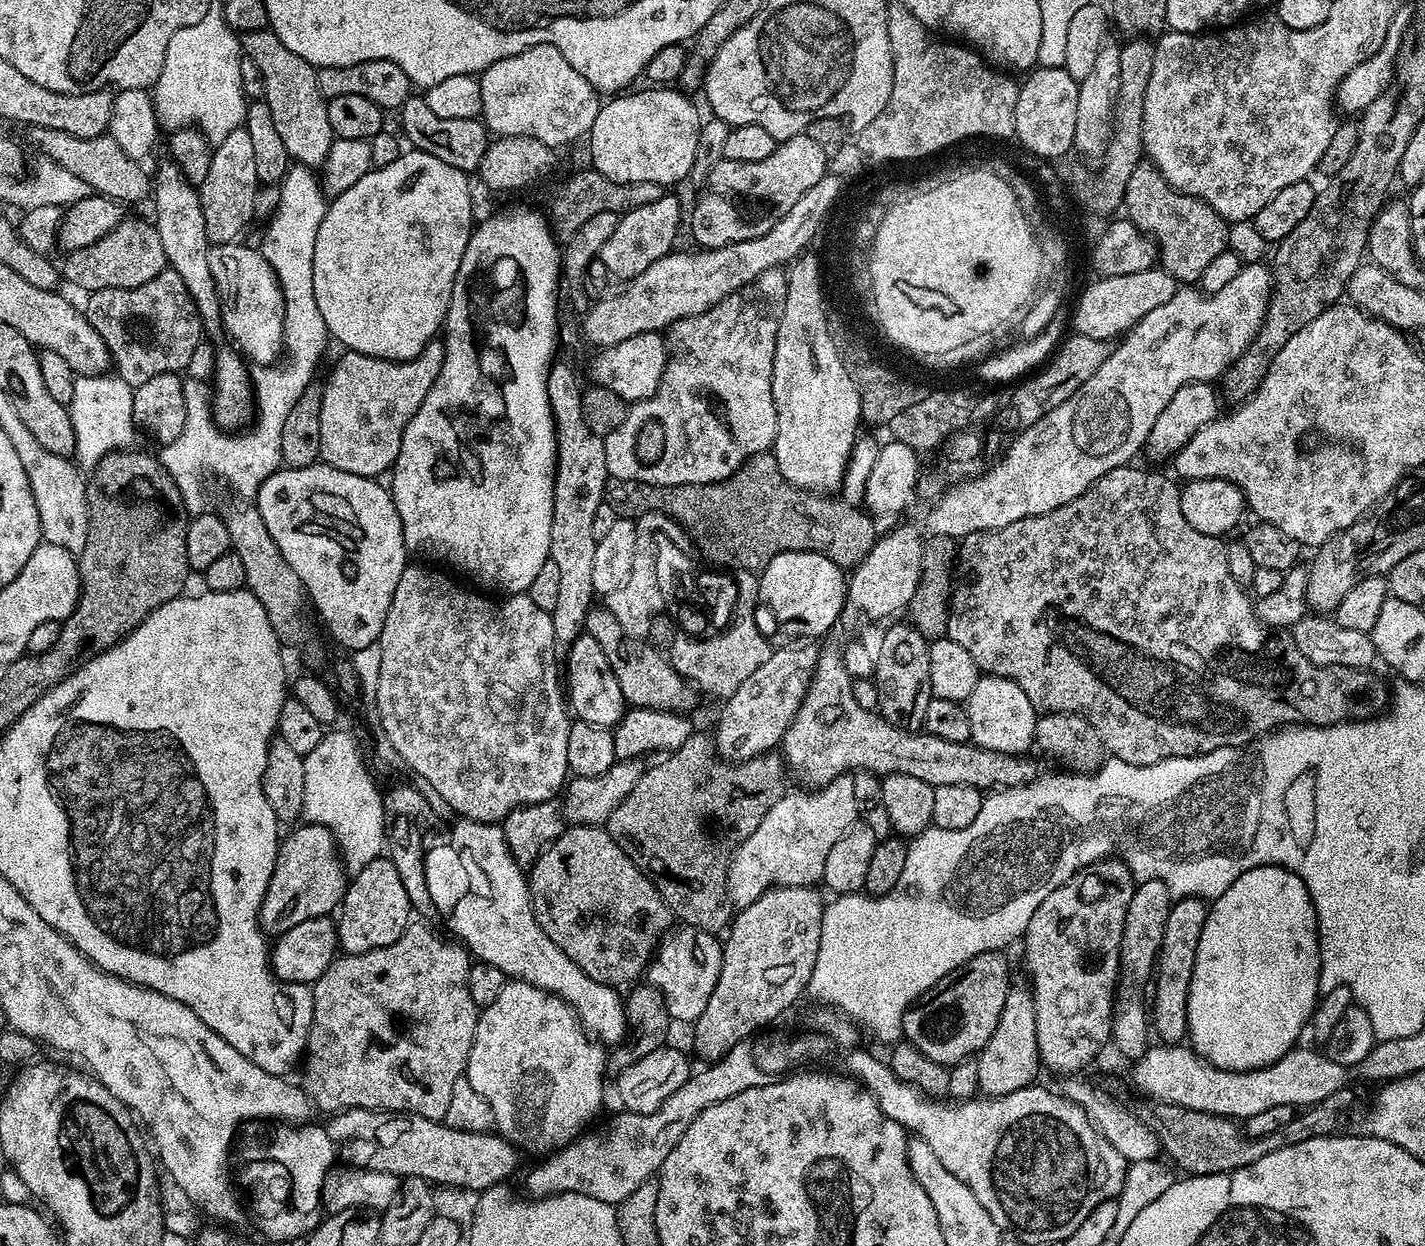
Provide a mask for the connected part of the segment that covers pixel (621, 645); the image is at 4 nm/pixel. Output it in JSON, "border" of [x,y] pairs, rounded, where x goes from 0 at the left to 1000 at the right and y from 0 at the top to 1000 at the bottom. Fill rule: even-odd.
{"border":[[[416,486],[414,489],[411,493],[410,506],[417,512],[417,515],[420,515],[420,518],[422,518],[422,525],[425,525],[425,531],[428,531],[431,544],[434,544],[434,551],[436,553],[439,566],[485,572],[485,568],[488,565],[488,559],[490,559],[489,553],[471,535],[463,522],[457,520],[454,513],[439,510],[436,502],[434,502],[434,496],[431,496],[425,486]]]}

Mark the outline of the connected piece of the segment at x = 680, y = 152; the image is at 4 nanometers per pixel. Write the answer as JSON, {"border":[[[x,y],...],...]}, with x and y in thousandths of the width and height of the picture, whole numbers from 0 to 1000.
{"border":[[[455,69],[453,74],[443,74],[427,79],[429,80],[427,83],[427,81],[422,83],[411,112],[415,118],[415,134],[431,146],[462,146],[471,149],[476,144],[482,145],[486,140],[487,120],[490,120],[490,108],[493,99],[491,88],[483,81],[485,79],[479,73],[472,69]]]}

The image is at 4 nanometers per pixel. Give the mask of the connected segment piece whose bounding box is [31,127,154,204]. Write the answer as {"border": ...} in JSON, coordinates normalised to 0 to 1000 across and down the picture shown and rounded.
{"border":[[[32,102],[22,104],[22,112],[29,124],[34,125],[36,129],[41,130],[49,140],[54,140],[68,157],[84,161],[85,163],[98,162],[103,157],[106,157],[107,145],[106,140],[100,136],[101,133],[96,128],[91,127],[83,114],[75,108],[69,111],[54,111],[51,108],[44,107],[44,104],[34,104]]]}

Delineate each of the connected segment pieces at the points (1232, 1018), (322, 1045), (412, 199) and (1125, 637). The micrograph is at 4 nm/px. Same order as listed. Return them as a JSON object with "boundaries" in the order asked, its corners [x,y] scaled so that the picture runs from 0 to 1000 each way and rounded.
{"boundaries":[[[[893,693],[874,698],[874,701],[866,705],[865,710],[858,718],[850,723],[846,743],[844,743],[844,753],[841,755],[841,769],[838,772],[838,782],[835,785],[835,798],[834,799],[833,834],[835,835],[836,843],[853,857],[864,860],[876,860],[891,856],[897,852],[897,849],[900,849],[910,840],[912,835],[909,834],[919,824],[921,812],[924,810],[926,799],[926,750],[922,724],[919,721],[919,714],[916,714],[916,708],[914,708],[911,701]]],[[[292,740],[287,741],[286,746],[282,750],[282,753],[279,753],[279,756],[276,756],[274,759],[268,759],[262,762],[257,762],[254,766],[239,766],[233,771],[232,775],[229,778],[229,782],[226,782],[226,785],[223,785],[221,790],[218,791],[219,794],[219,819],[218,820],[218,827],[216,827],[216,840],[215,847],[212,851],[212,858],[213,857],[213,867],[212,866],[212,872],[213,877],[215,878],[216,882],[219,884],[222,890],[225,889],[229,894],[235,894],[236,892],[241,892],[244,889],[263,889],[265,892],[282,892],[291,896],[295,896],[296,897],[302,897],[302,899],[309,900],[311,900],[313,891],[316,888],[316,880],[319,875],[319,868],[321,868],[321,865],[326,863],[328,856],[328,847],[331,842],[331,834],[334,829],[334,817],[335,810],[333,801],[330,801],[330,791],[328,791],[328,780],[331,778],[332,771],[330,770],[330,765],[325,758],[321,756],[319,754],[314,754],[312,751],[308,751],[305,746],[302,745],[302,741],[295,740],[298,742],[292,742]]],[[[284,120],[274,132],[262,134],[248,149],[246,149],[241,155],[237,155],[230,164],[226,181],[223,181],[223,191],[220,191],[220,239],[223,242],[223,250],[226,252],[226,258],[229,258],[231,270],[235,275],[236,273],[239,280],[269,289],[289,289],[296,284],[302,274],[307,272],[316,246],[319,223],[321,220],[321,213],[324,213],[324,204],[327,204],[327,194],[330,194],[333,182],[331,151],[328,148],[328,144],[329,139],[310,130],[310,127],[305,127],[305,124]]],[[[794,375],[779,377],[759,398],[754,400],[754,403],[748,403],[742,406],[742,409],[709,419],[709,422],[684,427],[673,434],[669,453],[670,471],[665,486],[665,513],[672,515],[672,518],[675,518],[675,522],[684,528],[688,540],[714,547],[728,572],[756,572],[762,576],[762,579],[765,579],[765,583],[768,583],[775,601],[782,609],[796,615],[807,615],[810,612],[820,610],[822,607],[845,607],[855,600],[872,600],[902,583],[931,583],[942,581],[947,578],[959,578],[969,574],[975,567],[975,550],[971,550],[965,543],[965,539],[935,533],[921,533],[915,527],[914,522],[908,518],[908,512],[903,506],[891,506],[881,494],[876,476],[871,469],[866,467],[863,454],[860,454],[862,441],[860,434],[855,430],[844,429],[838,425],[835,419],[832,419],[826,386],[822,381],[816,382],[814,379]]]]}

